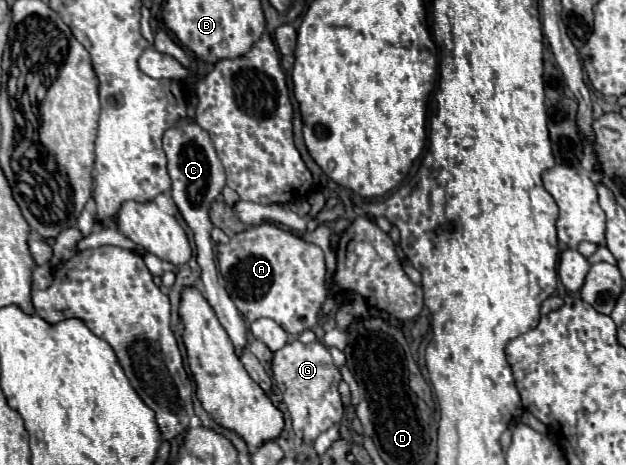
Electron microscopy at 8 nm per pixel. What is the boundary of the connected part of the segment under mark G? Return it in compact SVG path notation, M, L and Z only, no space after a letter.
M292 341L280 351L274 353L272 359L274 383L282 393L282 399L290 411L294 433L308 445L314 445L316 437L338 423L344 415L344 405L340 401L338 383L342 381L340 371L334 367L330 351L320 341L300 343Z

